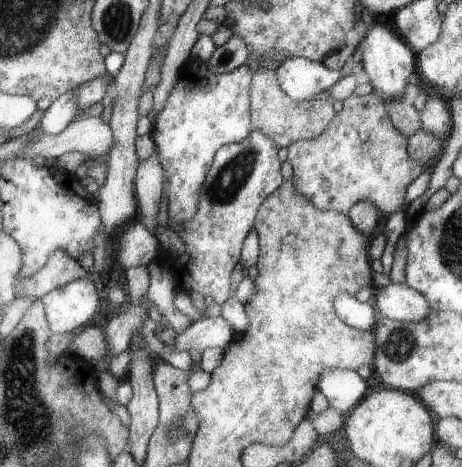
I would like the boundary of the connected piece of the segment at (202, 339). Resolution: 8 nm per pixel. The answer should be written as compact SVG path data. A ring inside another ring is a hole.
M211 317L201 319L197 323L191 321L191 325L173 339L171 351L207 351L207 349L223 349L235 339L235 331L223 317Z

